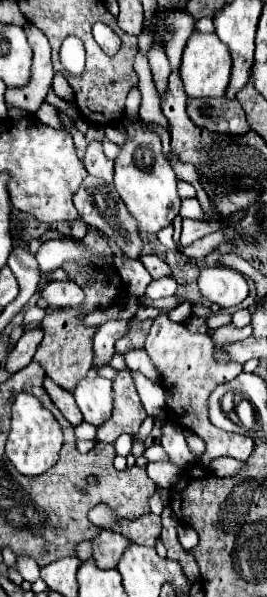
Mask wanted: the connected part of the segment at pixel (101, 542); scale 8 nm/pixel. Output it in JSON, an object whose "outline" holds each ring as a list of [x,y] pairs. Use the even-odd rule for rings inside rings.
{"outline":[[[102,531],[94,539],[94,559],[98,567],[102,569],[114,569],[118,565],[118,559],[122,559],[122,551],[130,545],[130,539],[124,535],[118,535],[116,531]]]}

